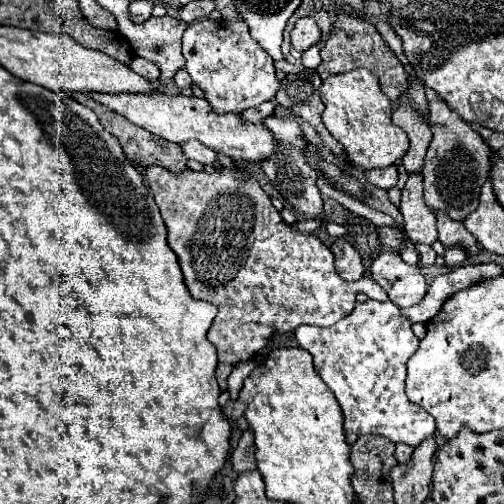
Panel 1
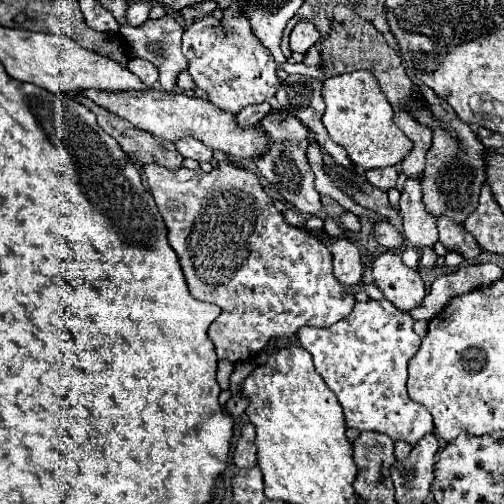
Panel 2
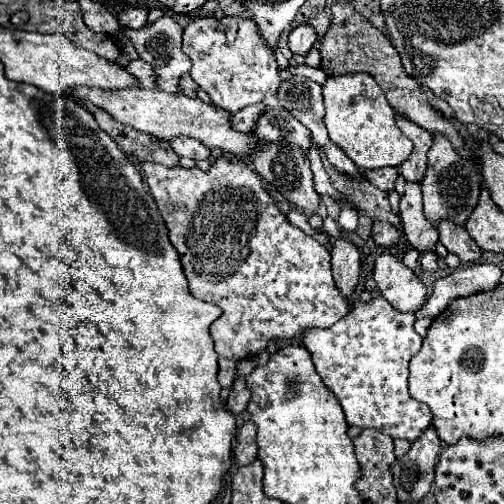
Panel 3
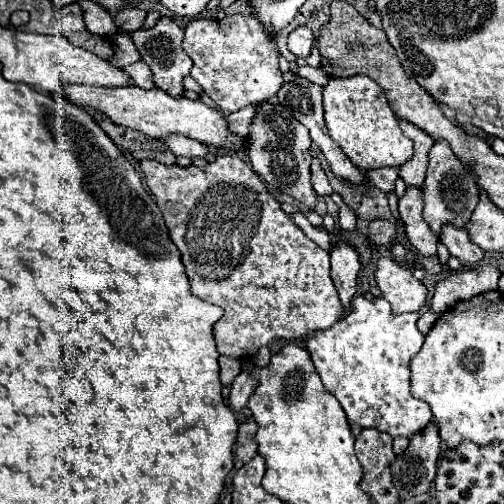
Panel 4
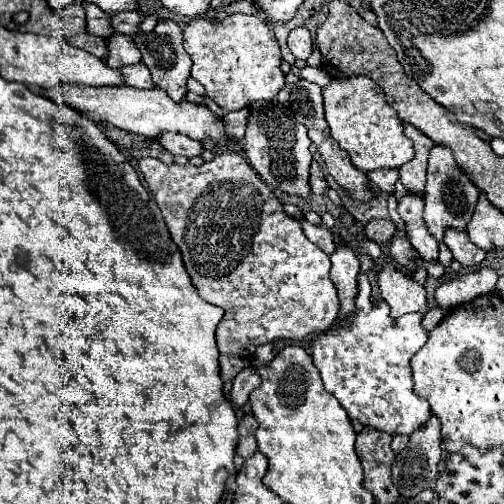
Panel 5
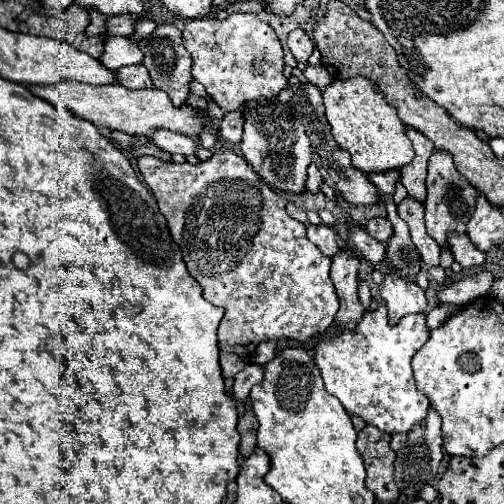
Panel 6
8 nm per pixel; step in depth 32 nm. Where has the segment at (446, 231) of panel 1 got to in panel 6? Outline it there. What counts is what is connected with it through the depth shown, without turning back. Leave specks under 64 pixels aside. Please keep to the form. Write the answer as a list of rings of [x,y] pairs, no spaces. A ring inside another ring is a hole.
[[[450,232],[448,234],[448,246],[454,254],[454,260],[460,262],[462,268],[472,268],[472,266],[480,266],[484,262],[484,252],[480,252],[466,234],[456,234]]]

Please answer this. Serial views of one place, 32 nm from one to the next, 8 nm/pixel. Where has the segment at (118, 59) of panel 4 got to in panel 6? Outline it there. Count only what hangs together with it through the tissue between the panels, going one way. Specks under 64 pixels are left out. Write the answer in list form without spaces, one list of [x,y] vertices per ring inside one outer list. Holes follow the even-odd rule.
[[[108,36],[106,38],[106,50],[104,56],[100,58],[106,68],[118,70],[128,64],[140,64],[142,62],[142,52],[136,46],[134,38],[128,36]]]

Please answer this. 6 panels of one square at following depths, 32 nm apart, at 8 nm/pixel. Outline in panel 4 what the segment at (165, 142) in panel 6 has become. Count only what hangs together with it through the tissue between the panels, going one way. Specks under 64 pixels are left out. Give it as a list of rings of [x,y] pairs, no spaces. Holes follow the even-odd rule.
[[[168,136],[164,142],[168,144],[168,148],[170,148],[176,156],[206,158],[206,154],[208,154],[208,146],[200,144],[198,140],[186,138],[186,136]]]

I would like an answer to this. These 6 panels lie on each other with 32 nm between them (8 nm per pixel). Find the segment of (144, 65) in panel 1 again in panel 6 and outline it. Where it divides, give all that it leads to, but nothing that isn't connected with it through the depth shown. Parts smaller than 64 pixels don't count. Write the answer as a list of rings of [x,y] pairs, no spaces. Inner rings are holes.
[[[134,64],[134,66],[124,66],[118,70],[118,82],[128,88],[152,88],[150,74],[144,64]]]

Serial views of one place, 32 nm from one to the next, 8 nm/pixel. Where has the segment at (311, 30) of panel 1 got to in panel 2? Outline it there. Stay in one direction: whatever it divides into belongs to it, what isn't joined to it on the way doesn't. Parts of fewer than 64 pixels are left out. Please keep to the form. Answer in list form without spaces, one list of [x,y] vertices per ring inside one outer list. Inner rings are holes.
[[[298,20],[290,34],[290,48],[294,52],[304,54],[310,46],[314,46],[320,40],[318,28],[312,24],[312,20]]]

